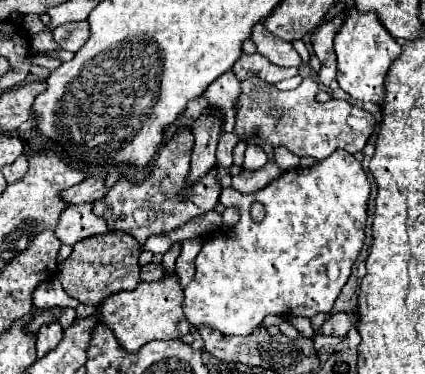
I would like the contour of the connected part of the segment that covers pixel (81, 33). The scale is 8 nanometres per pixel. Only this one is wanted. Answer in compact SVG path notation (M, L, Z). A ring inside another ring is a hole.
M83 20L83 22L71 22L71 24L57 26L53 30L53 36L55 36L55 42L63 50L77 52L89 40L89 24L87 20Z

